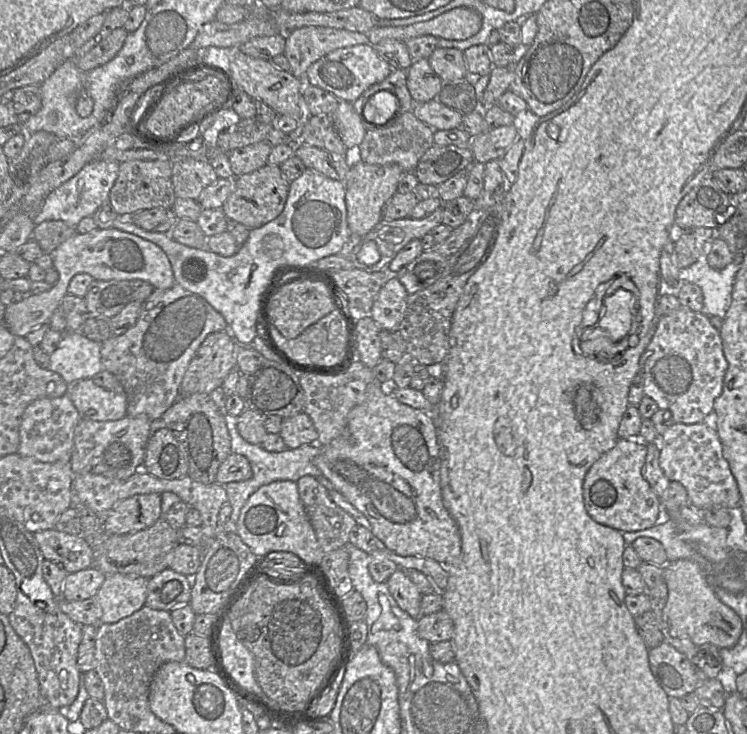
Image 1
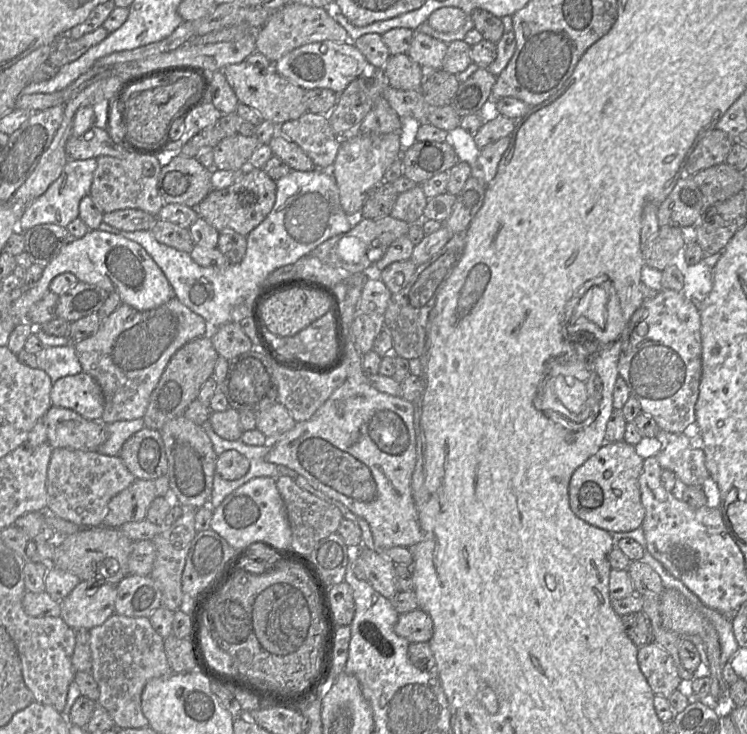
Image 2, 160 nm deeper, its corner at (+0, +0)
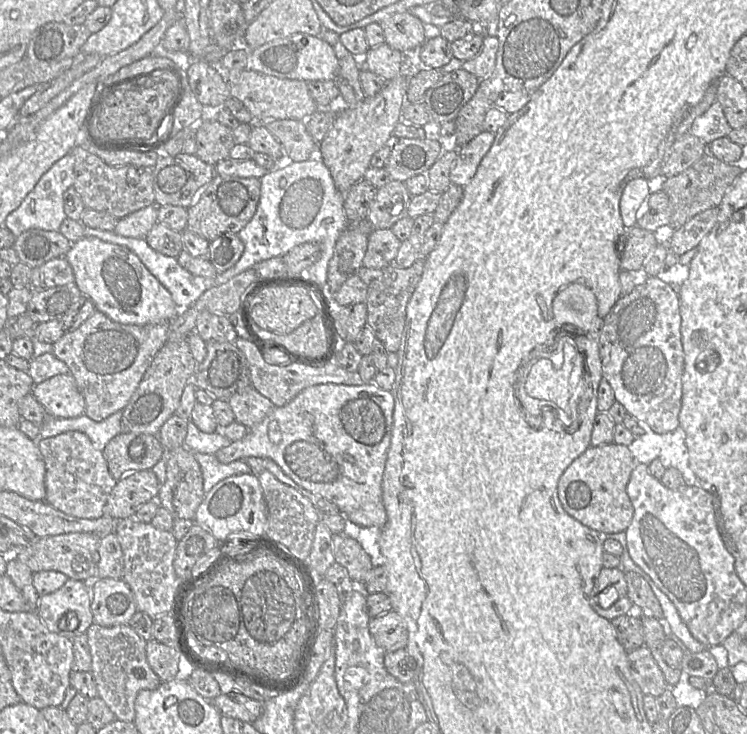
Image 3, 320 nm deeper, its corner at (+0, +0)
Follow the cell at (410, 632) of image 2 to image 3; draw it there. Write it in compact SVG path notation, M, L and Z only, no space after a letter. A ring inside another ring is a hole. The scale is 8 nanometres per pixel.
M389 611L369 621L369 631L376 644L386 652L405 649L408 643L408 630L401 616Z

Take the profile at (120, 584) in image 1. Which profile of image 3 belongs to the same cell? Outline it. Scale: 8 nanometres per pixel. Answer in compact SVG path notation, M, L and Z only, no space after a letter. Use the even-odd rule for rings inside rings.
M69 578L55 592L39 597L36 613L51 632L73 639L94 624L91 601L92 587Z

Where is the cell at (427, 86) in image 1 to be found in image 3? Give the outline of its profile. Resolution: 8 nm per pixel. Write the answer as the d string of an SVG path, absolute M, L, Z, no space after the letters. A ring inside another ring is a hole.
M383 43L367 51L364 68L389 81L400 75L402 62L403 53Z

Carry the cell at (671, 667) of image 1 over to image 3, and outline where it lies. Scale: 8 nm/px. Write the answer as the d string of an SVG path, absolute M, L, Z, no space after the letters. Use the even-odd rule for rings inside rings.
M646 646L628 652L628 659L632 675L644 695L656 698L668 689L661 669Z

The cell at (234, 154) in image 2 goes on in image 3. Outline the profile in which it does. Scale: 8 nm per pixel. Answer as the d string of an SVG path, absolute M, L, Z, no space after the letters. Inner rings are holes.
M206 118L195 127L197 145L195 155L198 158L212 166L229 158L229 153L235 145L231 128L215 119Z

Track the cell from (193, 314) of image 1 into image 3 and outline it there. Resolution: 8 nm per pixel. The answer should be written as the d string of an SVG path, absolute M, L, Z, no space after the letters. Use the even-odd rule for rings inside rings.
M96 311L77 329L53 343L52 353L65 362L85 400L85 415L96 422L129 403L157 352L168 342L169 322L121 324Z

